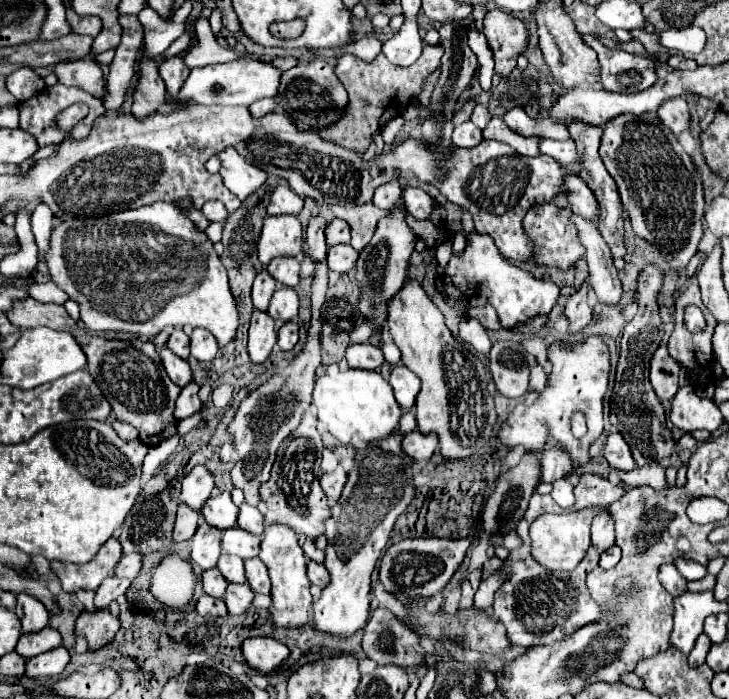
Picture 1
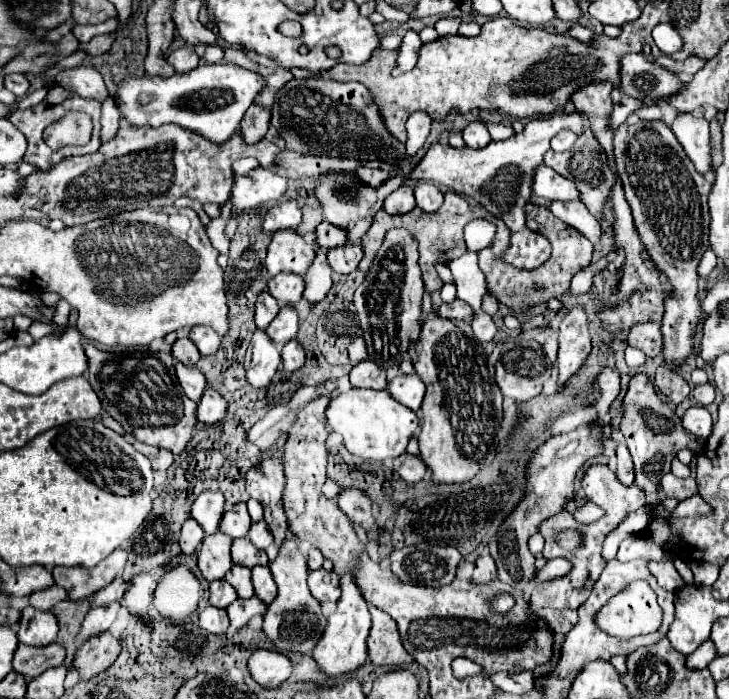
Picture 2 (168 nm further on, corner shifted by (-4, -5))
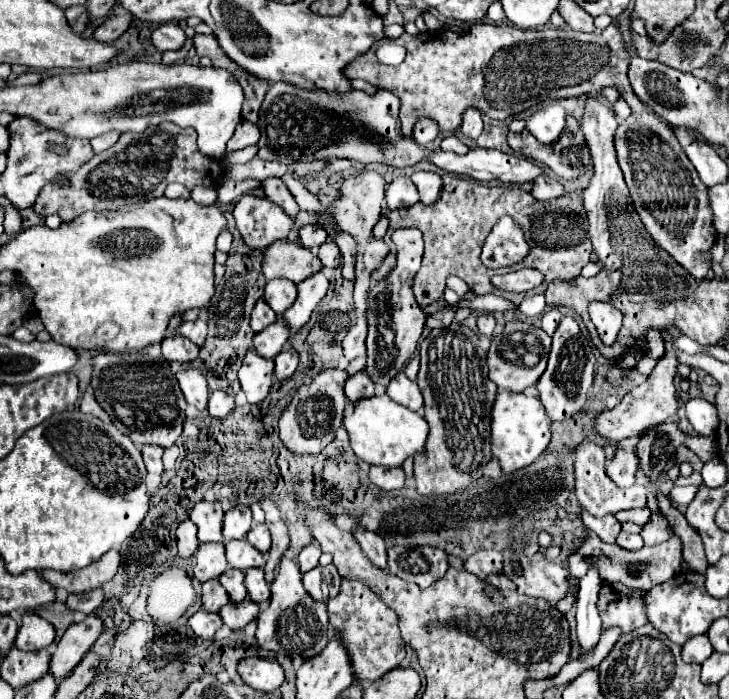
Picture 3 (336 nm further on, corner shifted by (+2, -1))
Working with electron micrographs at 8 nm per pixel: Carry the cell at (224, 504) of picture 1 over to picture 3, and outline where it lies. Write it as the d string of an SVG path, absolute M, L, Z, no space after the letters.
M238 505L234 509L230 509L224 517L224 537L226 541L230 539L244 539L246 533L252 527L252 513L248 505Z

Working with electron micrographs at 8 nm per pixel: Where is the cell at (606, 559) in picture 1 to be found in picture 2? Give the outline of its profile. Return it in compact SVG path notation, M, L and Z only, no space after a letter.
M626 537L626 541L622 541L620 549L618 549L618 561L630 561L636 557L644 557L644 559L654 559L660 561L665 558L665 552L662 547L650 543L648 539L642 537Z

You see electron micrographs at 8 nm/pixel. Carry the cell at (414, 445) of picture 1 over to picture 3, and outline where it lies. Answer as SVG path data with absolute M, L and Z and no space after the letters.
M370 467L370 481L384 489L384 491L394 491L394 489L402 489L406 475L402 469L384 469L384 467Z

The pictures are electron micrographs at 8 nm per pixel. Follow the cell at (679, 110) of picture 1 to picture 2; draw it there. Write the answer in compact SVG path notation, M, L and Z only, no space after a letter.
M682 113L674 119L672 131L700 173L706 173L708 169L712 169L710 145L708 145L710 133L708 133L708 121L704 117Z

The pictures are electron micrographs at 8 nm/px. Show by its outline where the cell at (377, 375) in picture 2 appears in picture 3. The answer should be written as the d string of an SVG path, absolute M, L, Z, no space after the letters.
M366 371L350 375L350 379L346 381L346 397L350 403L356 403L356 401L360 401L364 397L372 397L372 395L374 395L374 383L366 375Z

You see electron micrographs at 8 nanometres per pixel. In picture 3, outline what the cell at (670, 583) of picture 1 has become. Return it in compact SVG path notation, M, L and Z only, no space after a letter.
M586 531L582 545L576 547L574 555L570 557L568 571L572 577L584 577L588 573L588 567L596 569L600 573L600 579L606 583L622 583L628 589L640 589L640 591L650 591L654 585L660 585L668 579L672 579L680 571L682 563L682 545L678 537L670 537L668 541L654 545L654 547L642 547L638 551L628 551L618 547L616 543L604 543L598 539L596 533Z

